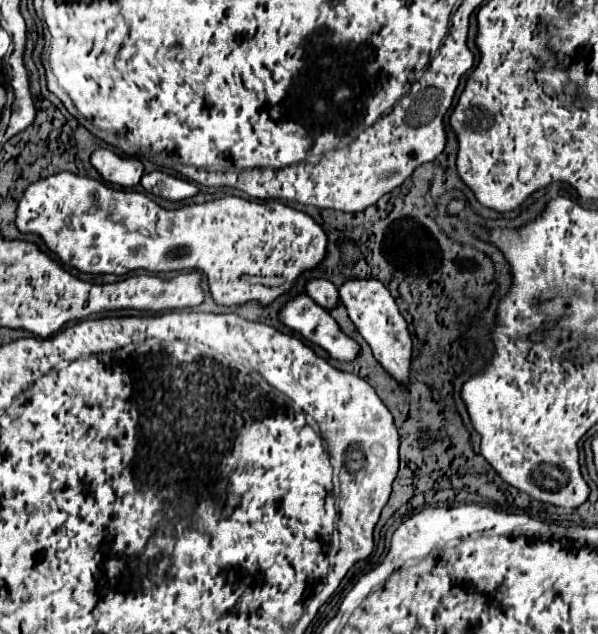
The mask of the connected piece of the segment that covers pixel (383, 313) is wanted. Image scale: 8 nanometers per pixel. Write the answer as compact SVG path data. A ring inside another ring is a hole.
M350 279L340 287L340 301L348 309L348 315L358 327L360 335L372 347L372 353L378 359L378 363L382 363L382 367L394 379L398 379L400 383L408 383L412 341L408 333L408 323L400 315L390 291L378 279Z

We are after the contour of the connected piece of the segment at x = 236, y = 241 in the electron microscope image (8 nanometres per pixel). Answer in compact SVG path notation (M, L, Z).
M66 171L46 177L40 183L32 183L24 191L24 197L18 203L16 227L22 233L38 233L48 249L58 253L62 263L70 263L84 273L124 275L134 269L148 269L154 273L200 269L206 275L208 289L218 305L242 305L246 301L268 305L288 291L300 273L316 267L326 253L326 233L322 227L310 215L280 201L250 201L230 195L218 201L168 211L158 207L144 193L112 189L102 181L78 177Z

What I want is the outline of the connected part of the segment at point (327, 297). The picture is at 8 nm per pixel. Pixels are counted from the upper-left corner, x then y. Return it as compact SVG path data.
M310 279L306 283L306 293L324 309L332 309L338 301L338 289L328 279Z

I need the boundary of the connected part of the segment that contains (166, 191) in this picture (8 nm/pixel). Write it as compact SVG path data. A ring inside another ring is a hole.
M154 171L154 173L148 173L142 177L142 187L156 195L156 197L162 197L166 201L184 201L184 199L190 199L198 193L198 187L186 179L178 179L174 175L168 175L164 171Z

